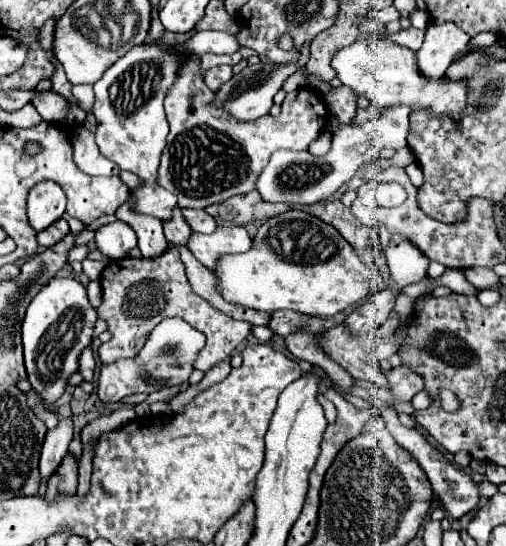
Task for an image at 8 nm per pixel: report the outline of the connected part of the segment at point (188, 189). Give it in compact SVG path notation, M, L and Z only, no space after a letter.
M190 54L186 58L180 58L178 76L164 98L166 116L170 122L170 134L168 134L168 144L162 152L162 164L158 168L158 184L178 198L178 208L206 208L210 204L224 202L232 196L254 190L258 172L262 172L262 168L266 166L274 150L280 150L280 148L308 150L308 144L318 138L328 118L326 102L314 90L308 90L308 88L300 88L288 93L284 104L281 105L280 116L272 118L268 114L254 122L234 120L224 108L218 108L214 104L214 96L216 94L204 84L200 60Z

